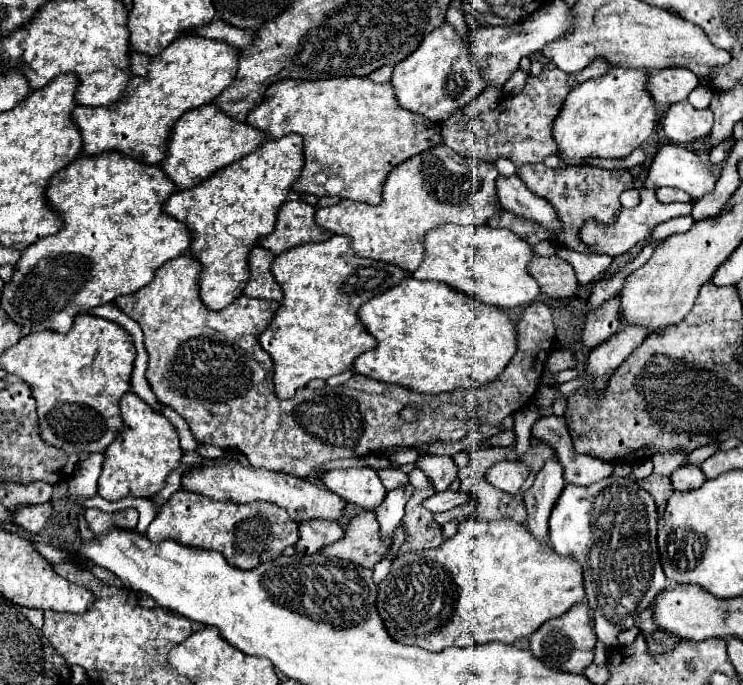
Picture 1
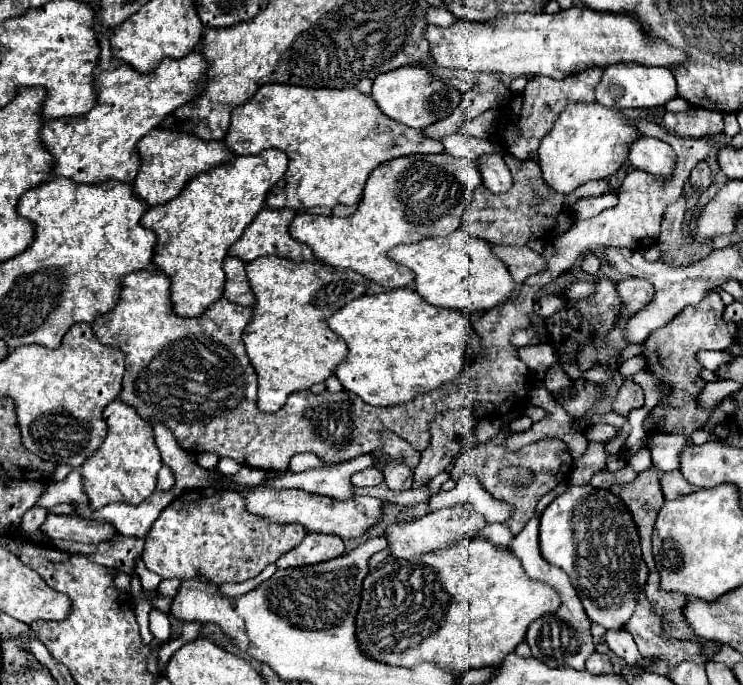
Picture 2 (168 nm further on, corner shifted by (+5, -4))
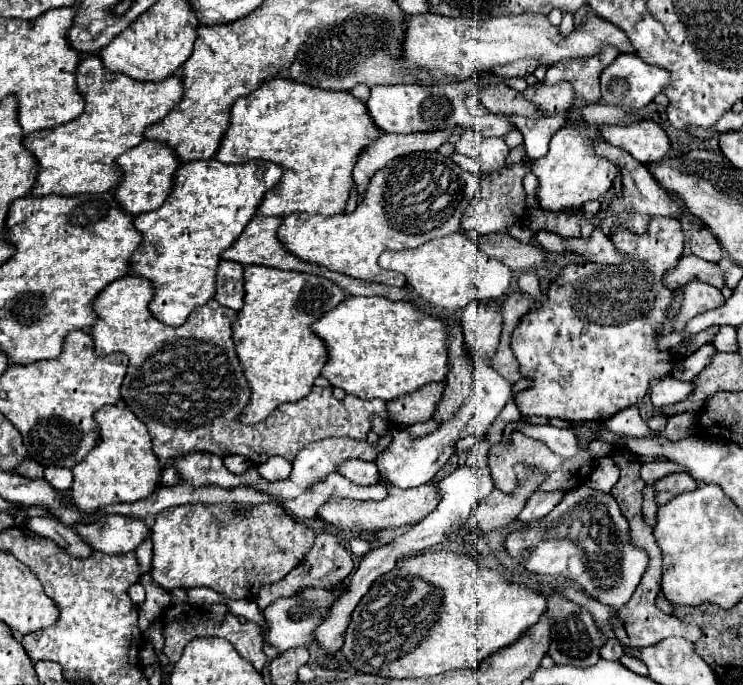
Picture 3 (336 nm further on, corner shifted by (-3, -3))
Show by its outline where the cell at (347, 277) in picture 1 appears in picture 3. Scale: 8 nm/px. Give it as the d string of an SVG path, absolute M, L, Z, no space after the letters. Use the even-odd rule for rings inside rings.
M244 266L244 288L244 308L234 322L234 342L252 396L240 420L256 424L278 406L310 394L328 356L326 344L314 334L312 324L336 308L346 294L334 282L314 274L262 266Z

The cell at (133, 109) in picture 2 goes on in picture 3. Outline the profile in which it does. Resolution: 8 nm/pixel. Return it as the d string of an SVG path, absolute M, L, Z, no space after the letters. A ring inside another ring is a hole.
M98 54L84 56L78 66L78 88L86 98L86 108L78 118L56 128L32 132L24 138L26 148L40 164L38 180L30 192L32 196L76 196L118 188L122 170L116 164L116 158L140 144L144 130L150 124L160 122L184 96L182 78L176 74L162 82L130 80L120 72L106 72Z

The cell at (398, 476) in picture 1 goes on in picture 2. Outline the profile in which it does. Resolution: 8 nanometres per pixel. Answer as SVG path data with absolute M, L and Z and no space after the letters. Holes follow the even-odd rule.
M368 467L368 469L360 471L360 473L354 473L350 477L350 481L356 487L374 487L374 485L382 483L382 473L378 473L378 469L374 469L374 467Z

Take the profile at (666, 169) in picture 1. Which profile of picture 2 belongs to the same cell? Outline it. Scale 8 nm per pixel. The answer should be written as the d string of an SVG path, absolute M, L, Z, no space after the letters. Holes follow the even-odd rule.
M638 137L628 145L628 161L640 171L668 179L676 157L668 143L654 137Z

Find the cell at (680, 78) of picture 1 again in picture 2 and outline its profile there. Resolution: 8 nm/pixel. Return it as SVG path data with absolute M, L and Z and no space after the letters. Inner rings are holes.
M616 63L608 65L602 79L596 85L596 101L604 107L628 109L628 107L658 107L676 97L676 79L666 67L646 67L640 63Z

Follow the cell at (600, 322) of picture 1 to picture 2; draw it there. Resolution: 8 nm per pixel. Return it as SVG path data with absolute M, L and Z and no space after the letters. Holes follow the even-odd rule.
M624 279L618 283L618 293L622 301L626 303L622 315L638 313L642 307L646 307L654 297L654 285L648 279Z

